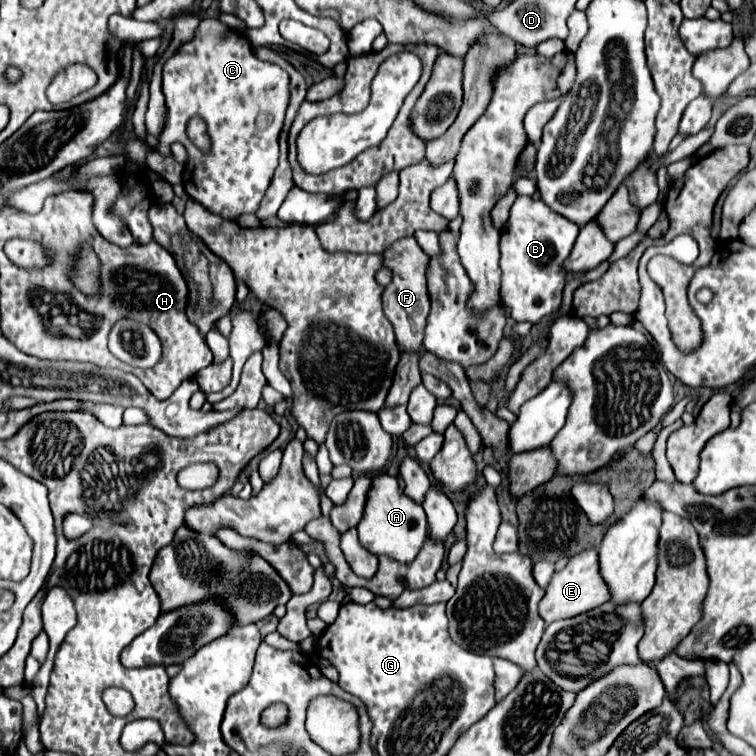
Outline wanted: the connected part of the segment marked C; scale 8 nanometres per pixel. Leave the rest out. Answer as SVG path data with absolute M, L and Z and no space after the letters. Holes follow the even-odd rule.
M203 18L197 30L221 30L221 32L199 32L193 40L185 42L185 44L165 62L165 66L163 66L163 94L165 94L165 102L167 102L167 108L169 108L169 118L167 118L167 126L165 126L163 134L159 136L159 146L157 146L157 150L159 150L161 154L167 154L167 148L169 148L171 142L181 142L181 144L187 148L187 152L189 152L189 160L187 160L185 172L183 172L183 188L185 188L185 192L187 192L193 200L201 202L201 204L203 204L207 210L211 210L213 214L219 214L219 216L223 216L223 218L227 218L227 220L233 220L233 218L241 216L243 212L249 212L249 214L255 214L255 212L257 212L259 202L261 202L261 198L263 198L263 194L265 194L265 190L267 190L267 186L269 186L269 182L271 182L271 176L273 176L273 172L275 172L275 164L277 164L277 158L279 158L279 144L277 144L277 138L279 138L281 126L283 126L283 118L285 118L285 110L287 110L287 102L289 102L289 76L287 76L287 72L285 72L283 68L279 68L277 64L259 60L259 58L253 54L253 48L251 48L251 44L249 44L247 36L241 34L241 32L231 32L219 18ZM193 114L199 114L199 116L207 122L207 130L209 130L211 144L213 144L209 154L203 154L203 152L187 138L185 128L187 128L187 120L189 120Z

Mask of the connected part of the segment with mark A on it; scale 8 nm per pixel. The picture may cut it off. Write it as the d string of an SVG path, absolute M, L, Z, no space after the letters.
M377 474L371 478L371 488L367 492L367 504L365 504L365 514L361 518L361 522L357 524L357 530L359 530L359 540L361 544L381 556L391 556L399 562L411 562L425 538L427 538L427 532L425 532L425 510L421 504L417 504L415 500L411 500L401 488L399 488L399 482L395 476L389 476L389 474Z

